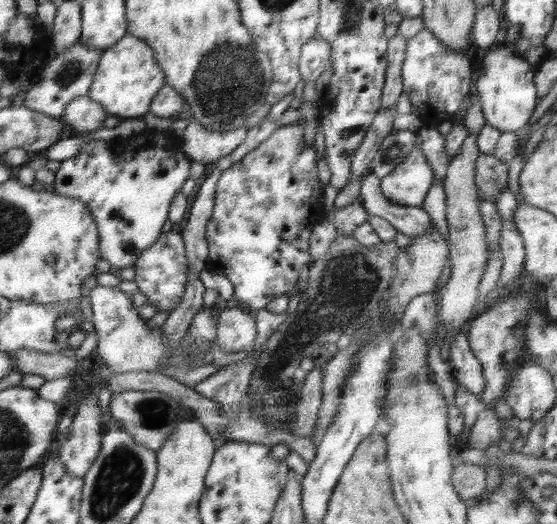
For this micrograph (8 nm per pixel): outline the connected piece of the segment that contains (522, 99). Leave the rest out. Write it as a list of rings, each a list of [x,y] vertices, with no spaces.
[[[500,43],[489,48],[482,60],[483,74],[477,80],[477,94],[483,107],[486,125],[505,132],[520,132],[528,124],[538,102],[533,75],[535,68],[522,56],[515,55]]]

